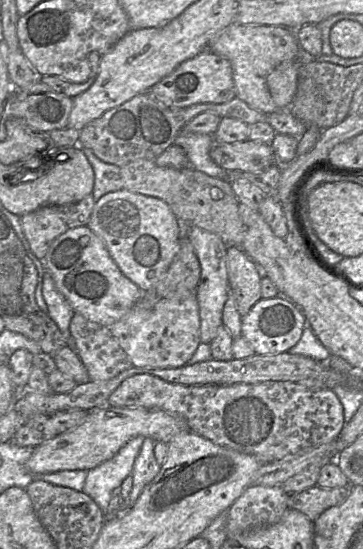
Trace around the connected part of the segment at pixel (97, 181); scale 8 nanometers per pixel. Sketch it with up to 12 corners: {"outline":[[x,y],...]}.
{"outline":[[81,148],[93,168],[96,201],[123,189],[120,166]]}

